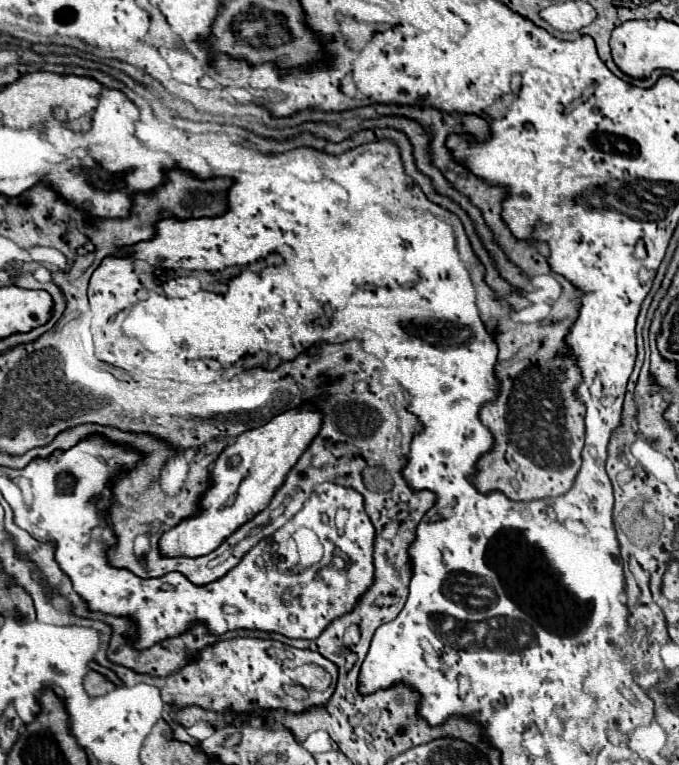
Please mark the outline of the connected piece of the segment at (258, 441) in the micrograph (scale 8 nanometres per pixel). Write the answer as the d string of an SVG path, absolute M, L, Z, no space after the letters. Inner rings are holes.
M293 408L277 414L265 426L243 432L235 444L229 444L219 454L217 462L213 464L213 486L201 498L203 512L167 530L159 540L161 552L165 556L201 556L213 552L243 522L253 518L269 504L275 490L283 484L287 472L317 436L319 424L323 424L323 420L319 420L319 412L315 412L315 408Z

